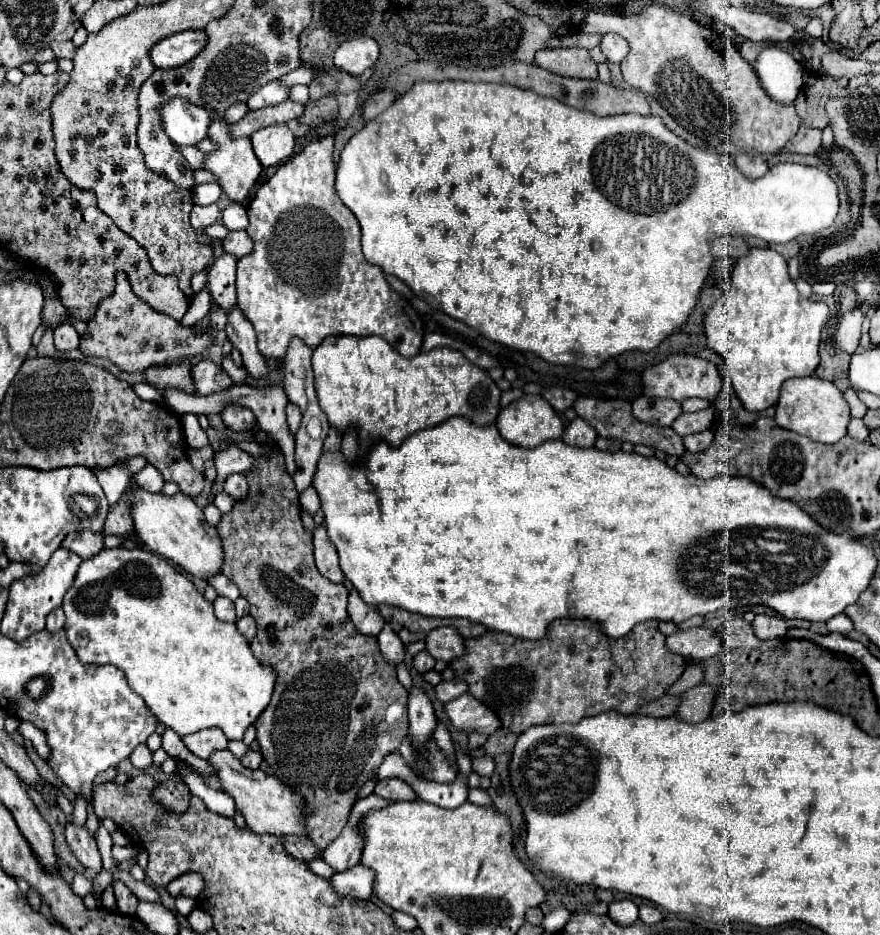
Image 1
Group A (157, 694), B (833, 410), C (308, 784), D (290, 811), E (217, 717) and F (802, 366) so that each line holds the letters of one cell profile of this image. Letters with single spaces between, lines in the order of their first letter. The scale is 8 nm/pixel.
A E
B
C
D
F

